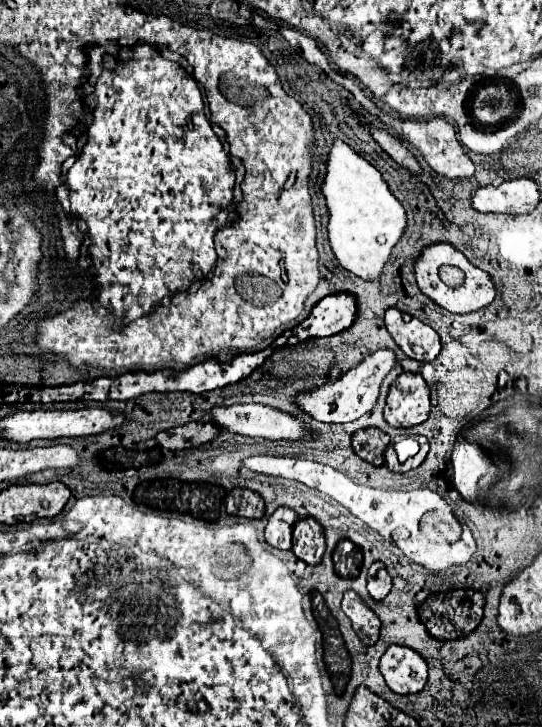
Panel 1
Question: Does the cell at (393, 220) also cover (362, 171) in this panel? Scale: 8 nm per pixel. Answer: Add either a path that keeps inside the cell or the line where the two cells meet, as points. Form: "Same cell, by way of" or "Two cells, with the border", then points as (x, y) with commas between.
Same cell, by way of (371, 198)

